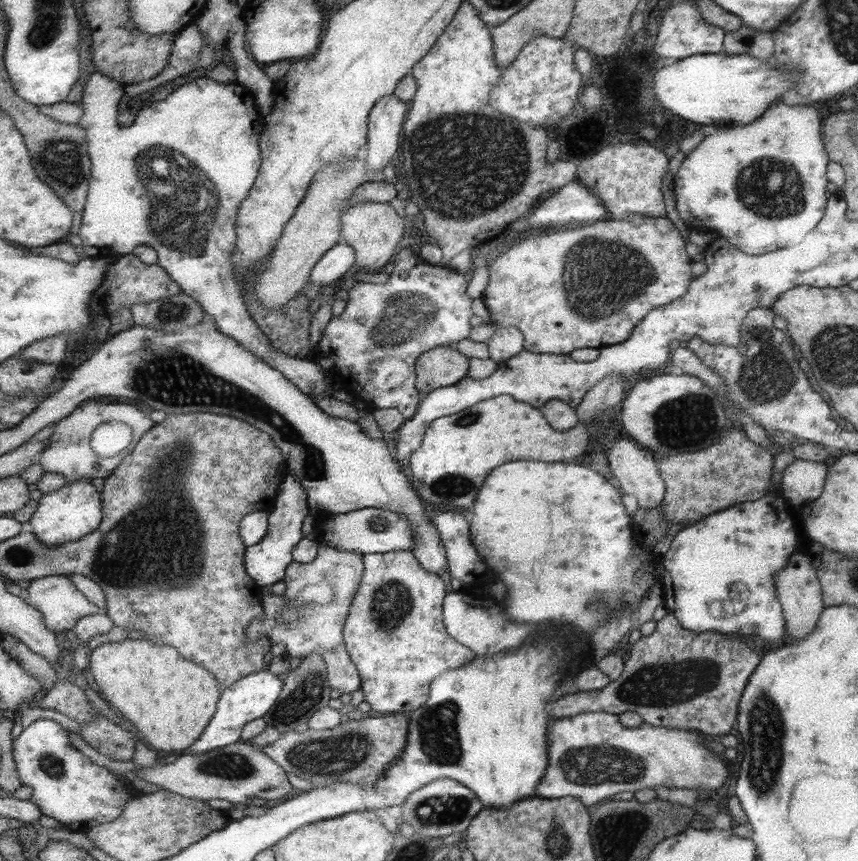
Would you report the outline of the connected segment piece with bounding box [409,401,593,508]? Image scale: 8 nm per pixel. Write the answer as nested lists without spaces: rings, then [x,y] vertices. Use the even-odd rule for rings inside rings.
[[[522,401],[522,414],[454,414],[434,420],[424,434],[421,447],[410,454],[410,472],[413,476],[413,488],[417,489],[422,500],[430,500],[438,506],[462,506],[468,508],[478,490],[482,488],[490,470],[504,462],[514,460],[546,460],[560,462],[572,456],[580,458],[586,455],[593,440],[593,429],[586,423],[579,422],[576,426],[558,431],[545,420],[541,409]]]

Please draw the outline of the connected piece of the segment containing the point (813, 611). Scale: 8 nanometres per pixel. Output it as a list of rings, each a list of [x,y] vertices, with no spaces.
[[[794,551],[790,555],[786,568],[777,571],[776,574],[777,596],[780,598],[785,613],[786,629],[796,641],[807,638],[817,628],[821,614],[826,608],[815,562],[813,557]]]

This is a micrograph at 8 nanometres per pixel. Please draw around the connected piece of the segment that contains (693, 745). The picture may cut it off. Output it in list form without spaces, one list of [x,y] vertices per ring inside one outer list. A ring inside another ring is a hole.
[[[582,712],[576,716],[550,719],[549,722],[549,771],[538,787],[538,797],[561,799],[576,796],[588,806],[612,801],[619,792],[633,792],[642,788],[700,788],[718,790],[728,778],[728,768],[705,745],[702,734],[692,729],[666,727],[642,723],[636,728],[622,724],[620,717],[607,712]]]

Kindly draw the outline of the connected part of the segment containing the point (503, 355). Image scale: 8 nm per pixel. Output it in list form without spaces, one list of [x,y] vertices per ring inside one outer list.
[[[516,327],[496,328],[486,343],[489,348],[488,358],[501,363],[525,350],[525,335]]]

